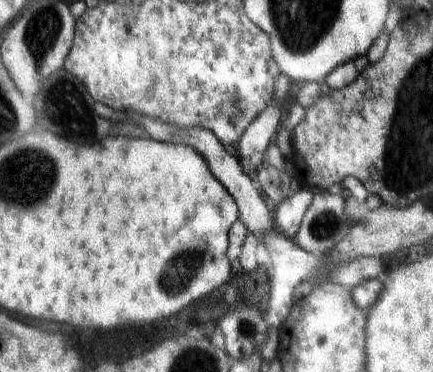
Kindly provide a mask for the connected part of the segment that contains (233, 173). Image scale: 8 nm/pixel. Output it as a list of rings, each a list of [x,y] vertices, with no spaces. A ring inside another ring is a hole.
[[[134,115],[138,119],[138,124],[142,126],[149,137],[156,141],[163,141],[164,143],[175,143],[180,145],[187,145],[196,149],[199,155],[205,159],[206,163],[212,175],[228,190],[228,193],[234,198],[239,211],[239,220],[244,223],[246,229],[252,232],[258,239],[259,243],[262,243],[264,239],[264,233],[268,229],[273,229],[273,215],[268,210],[266,203],[262,200],[259,189],[256,187],[254,181],[252,181],[240,167],[239,157],[235,157],[228,153],[224,148],[224,145],[218,141],[212,131],[203,129],[202,127],[170,127],[170,125],[164,125],[160,121],[154,121],[154,119],[144,117],[144,115]]]

